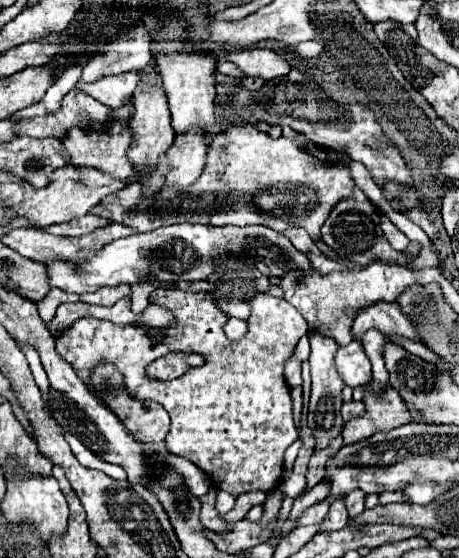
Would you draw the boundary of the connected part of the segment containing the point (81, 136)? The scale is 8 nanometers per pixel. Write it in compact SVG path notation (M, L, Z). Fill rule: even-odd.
M126 103L118 109L110 109L110 115L112 115L112 125L100 133L92 131L92 133L86 133L84 129L80 127L74 127L70 129L70 133L66 133L66 137L62 139L62 147L64 147L64 157L70 159L74 165L86 165L86 167L96 167L96 169L102 169L104 173L110 173L112 177L118 177L118 179L126 179L126 177L132 177L134 175L134 165L130 163L128 159L128 149L132 145L132 131L128 127L128 121L130 121L130 115L132 115L134 107L132 103Z

